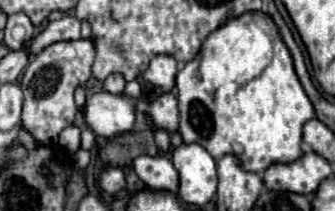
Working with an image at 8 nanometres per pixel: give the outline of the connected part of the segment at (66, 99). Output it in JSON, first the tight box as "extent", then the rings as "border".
{"extent":[22,39,96,145],"border":[[[90,39],[58,41],[44,47],[26,67],[22,75],[22,125],[36,137],[38,143],[54,145],[58,141],[60,131],[74,123],[74,115],[78,111],[74,105],[74,91],[92,77],[90,67],[94,63],[94,55],[96,51]]]}

